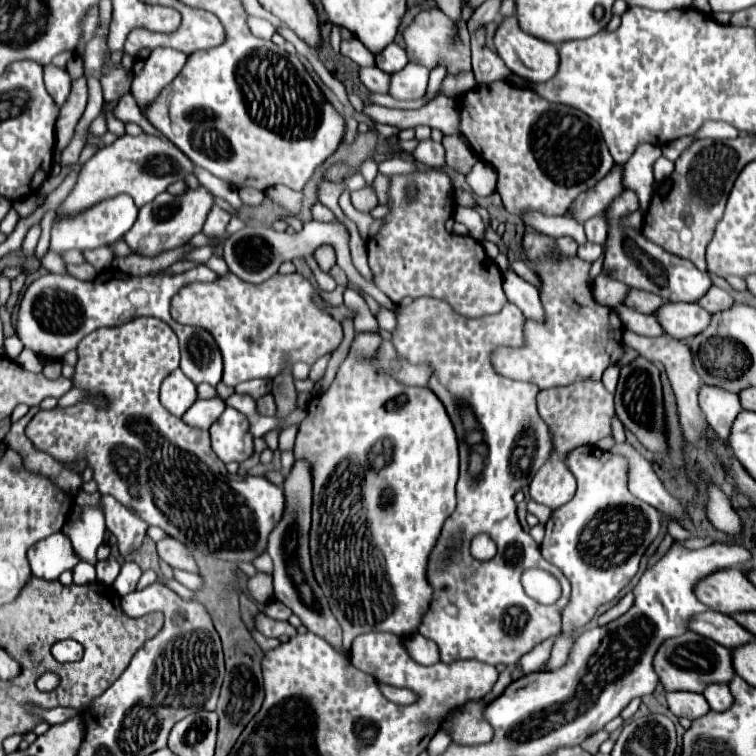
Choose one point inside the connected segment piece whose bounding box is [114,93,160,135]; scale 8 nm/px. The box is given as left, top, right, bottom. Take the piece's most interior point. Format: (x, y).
(127, 109)

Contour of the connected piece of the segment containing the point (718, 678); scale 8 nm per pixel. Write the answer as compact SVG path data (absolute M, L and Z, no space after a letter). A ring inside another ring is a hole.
M692 631L664 641L664 645L660 645L660 649L656 651L652 665L666 691L702 693L708 683L730 683L730 679L734 677L730 649L718 645L716 641L712 641L708 637L696 635Z

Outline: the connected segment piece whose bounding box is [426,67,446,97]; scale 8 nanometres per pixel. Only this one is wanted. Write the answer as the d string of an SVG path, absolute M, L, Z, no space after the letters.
M436 67L432 73L430 73L430 83L428 83L428 91L426 95L432 97L432 93L436 93L436 89L440 89L440 81L444 81L446 77L446 71L442 67Z

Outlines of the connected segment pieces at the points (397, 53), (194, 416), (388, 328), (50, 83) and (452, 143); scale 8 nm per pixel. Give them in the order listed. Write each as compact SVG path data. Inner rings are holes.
M390 43L382 53L376 55L376 67L380 67L386 73L396 73L400 69L404 69L408 63L406 51L402 47L398 47L396 43Z
M212 397L212 399L198 399L186 413L184 413L184 421L192 427L198 429L208 429L226 409L226 403L220 397Z
M381 307L378 314L376 315L376 319L378 321L378 325L382 331L383 336L385 336L386 340L392 339L392 332L396 328L396 318L392 311Z
M52 63L44 65L44 85L48 89L48 93L52 93L54 101L62 107L70 95L70 75L66 69L60 69Z
M450 135L442 139L442 145L446 147L446 159L452 169L456 169L462 175L468 175L474 163L478 161L478 155L470 147L468 139L464 135Z

